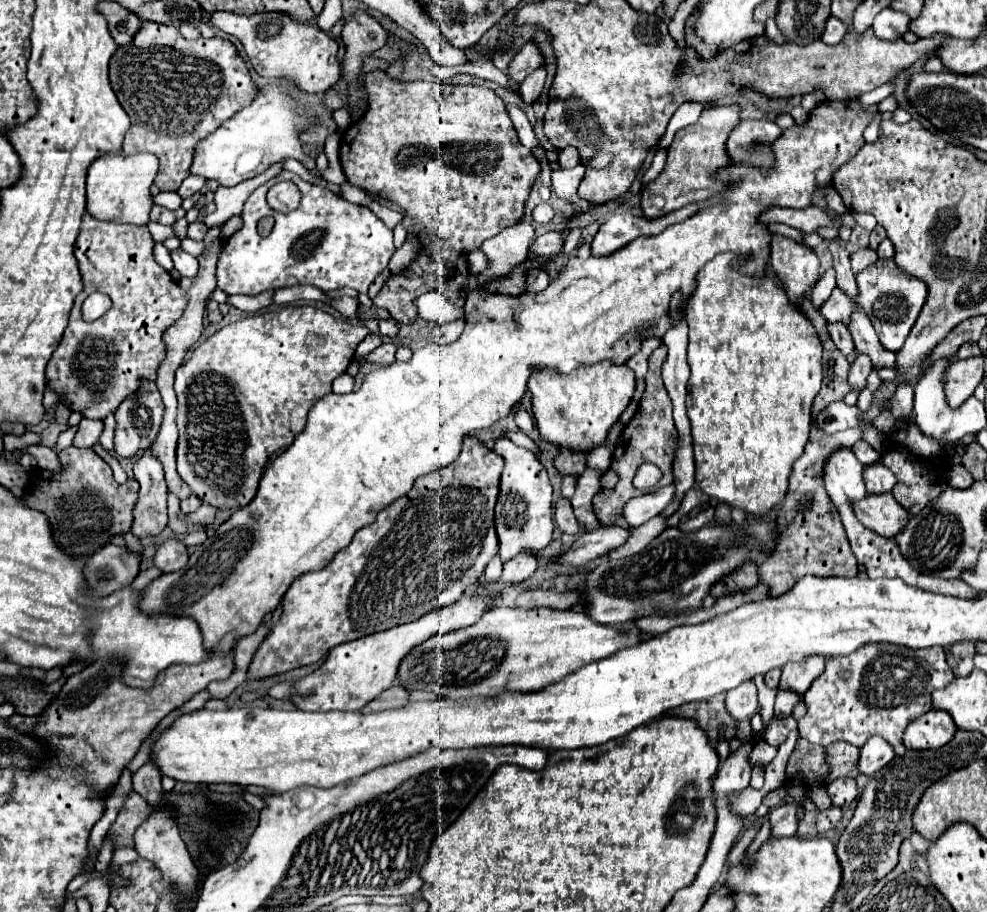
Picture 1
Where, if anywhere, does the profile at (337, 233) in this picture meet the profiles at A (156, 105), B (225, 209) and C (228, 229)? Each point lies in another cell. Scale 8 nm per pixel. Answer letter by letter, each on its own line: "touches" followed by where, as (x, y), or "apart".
A: apart
B: touches (257, 187)
C: touches (237, 230)

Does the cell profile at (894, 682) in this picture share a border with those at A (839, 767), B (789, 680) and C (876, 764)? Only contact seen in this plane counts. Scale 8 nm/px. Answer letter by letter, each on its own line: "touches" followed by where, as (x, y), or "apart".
A: touches (843, 741)
B: touches (816, 678)
C: touches (884, 739)

